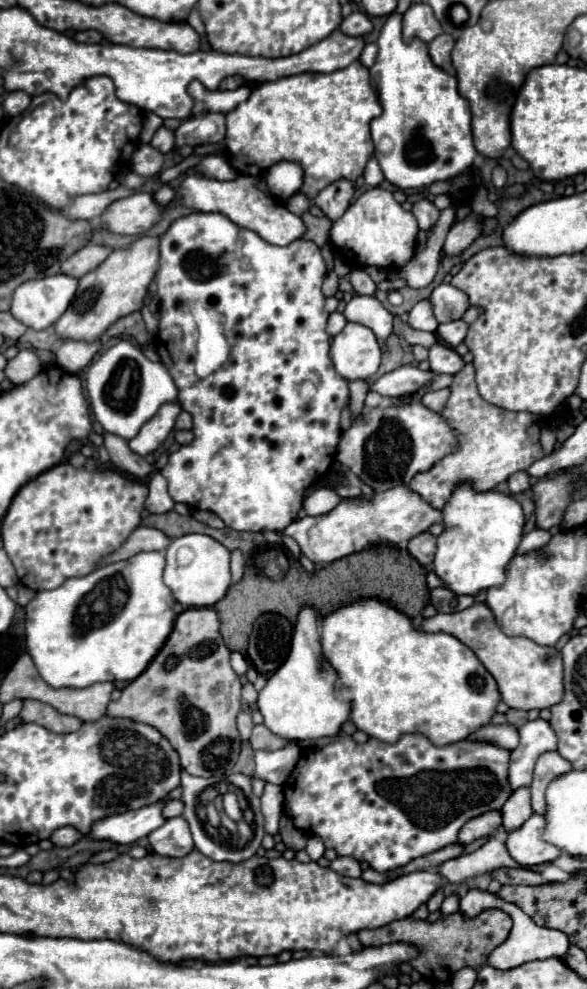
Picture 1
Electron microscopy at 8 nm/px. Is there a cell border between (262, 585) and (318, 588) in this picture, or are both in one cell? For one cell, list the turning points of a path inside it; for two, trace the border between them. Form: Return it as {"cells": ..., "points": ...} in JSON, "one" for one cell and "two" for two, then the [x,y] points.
{"cells":"one","points":[[290,586]]}

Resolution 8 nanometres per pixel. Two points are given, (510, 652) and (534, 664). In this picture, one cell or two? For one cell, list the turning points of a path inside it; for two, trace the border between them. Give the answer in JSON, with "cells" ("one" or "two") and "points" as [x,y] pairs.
{"cells":"one","points":[[523,666]]}

